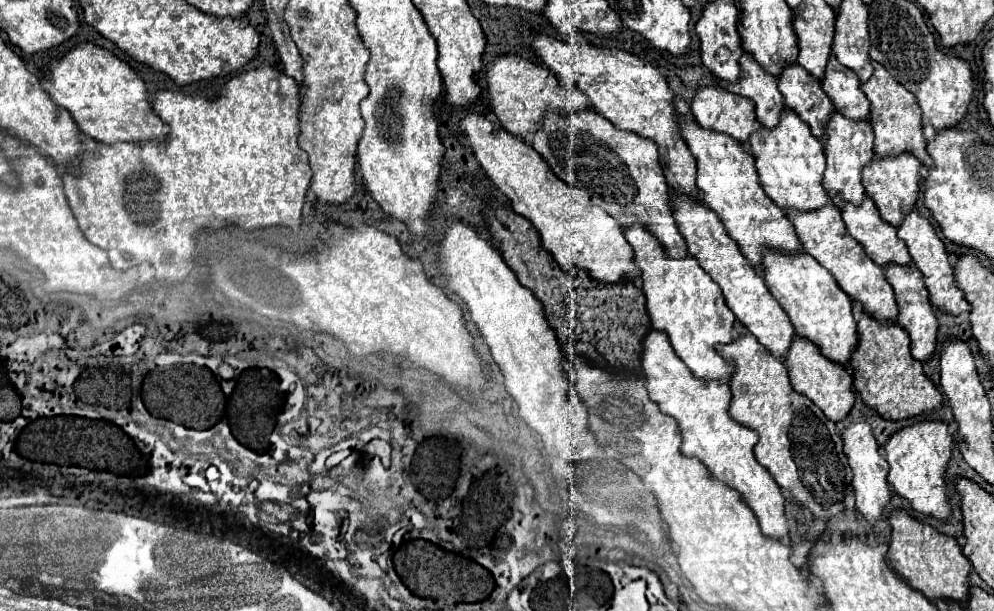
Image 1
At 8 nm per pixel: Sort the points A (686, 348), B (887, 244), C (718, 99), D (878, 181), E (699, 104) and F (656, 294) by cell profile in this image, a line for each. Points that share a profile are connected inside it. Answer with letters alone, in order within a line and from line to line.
A F
B
C E
D

